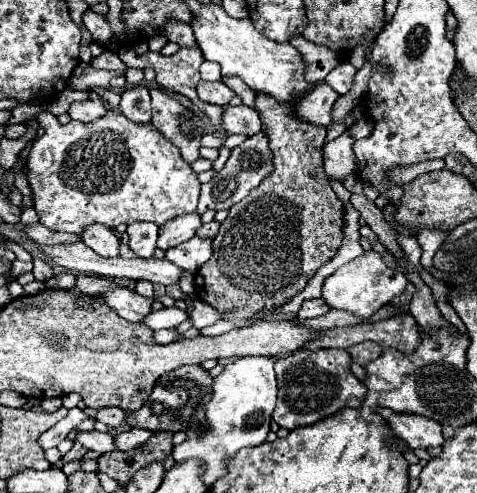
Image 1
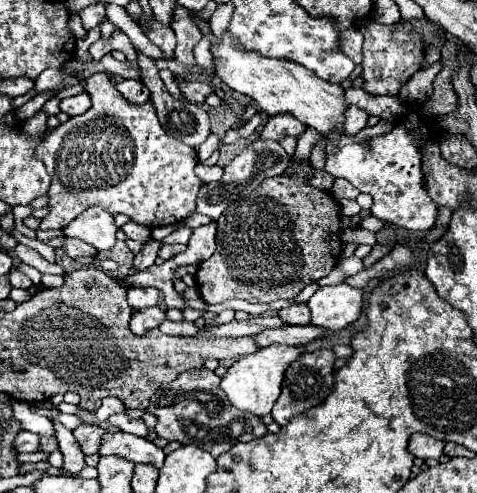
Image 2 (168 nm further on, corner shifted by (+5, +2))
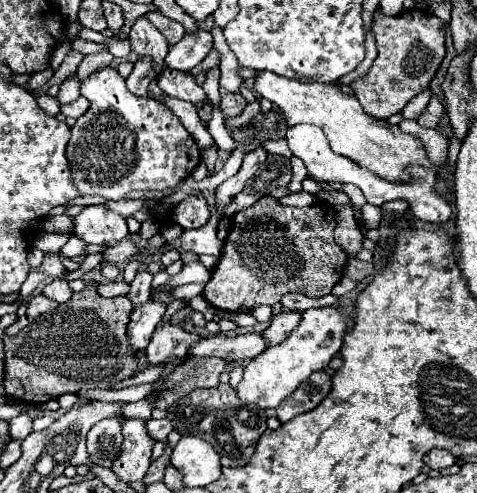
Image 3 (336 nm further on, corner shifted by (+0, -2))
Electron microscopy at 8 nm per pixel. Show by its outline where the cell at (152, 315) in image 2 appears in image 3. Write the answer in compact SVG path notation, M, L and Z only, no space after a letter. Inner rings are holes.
M165 324L163 328L157 328L145 350L147 366L163 366L171 358L183 358L183 354L187 356L189 346L197 340L199 336L193 336L173 324Z

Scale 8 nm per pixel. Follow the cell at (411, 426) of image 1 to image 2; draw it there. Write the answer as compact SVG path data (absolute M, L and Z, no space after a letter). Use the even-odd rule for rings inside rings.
M412 434L410 442L408 442L408 452L416 458L440 458L442 456L442 448L444 442L430 438L428 434Z

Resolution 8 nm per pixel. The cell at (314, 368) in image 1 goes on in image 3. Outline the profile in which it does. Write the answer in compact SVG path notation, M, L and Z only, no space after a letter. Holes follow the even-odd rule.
M325 370L313 372L307 382L303 382L287 400L283 400L277 408L277 418L281 422L291 420L297 414L313 410L331 390L331 376Z

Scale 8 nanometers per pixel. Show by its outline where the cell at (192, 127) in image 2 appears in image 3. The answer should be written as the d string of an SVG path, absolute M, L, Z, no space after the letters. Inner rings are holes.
M139 16L139 18L135 20L135 24L131 26L129 42L131 42L131 48L133 48L139 56L153 56L157 74L161 74L161 72L165 70L163 58L165 58L167 52L169 52L167 38L165 38L145 16Z

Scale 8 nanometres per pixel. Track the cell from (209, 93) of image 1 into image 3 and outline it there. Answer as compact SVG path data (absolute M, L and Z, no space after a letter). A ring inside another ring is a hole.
M167 68L163 74L159 74L157 86L163 90L163 94L193 102L193 104L203 102L207 98L203 88L195 82L195 78L189 72L181 72L181 70Z

